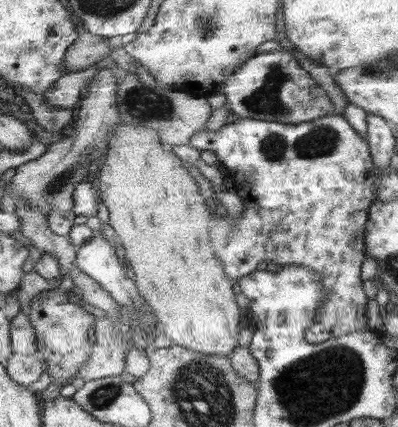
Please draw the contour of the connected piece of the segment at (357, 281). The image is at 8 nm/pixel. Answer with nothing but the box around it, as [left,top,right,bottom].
[191,114,379,343]

